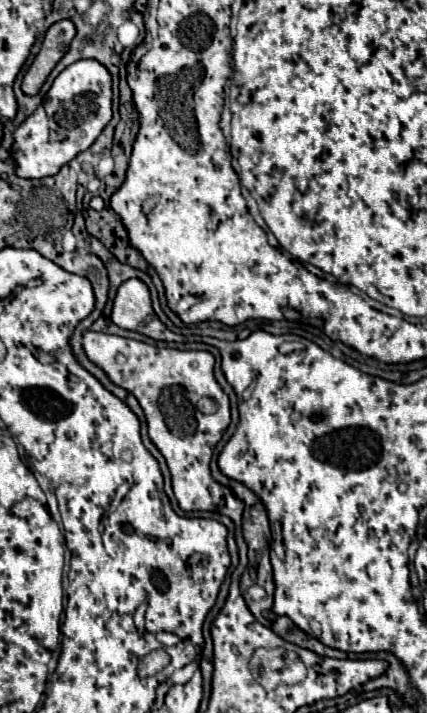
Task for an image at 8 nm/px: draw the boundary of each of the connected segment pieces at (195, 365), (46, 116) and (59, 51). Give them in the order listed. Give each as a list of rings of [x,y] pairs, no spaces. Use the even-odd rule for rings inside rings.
[[[84,332],[84,352],[114,384],[132,392],[140,402],[148,420],[150,440],[168,464],[174,496],[180,508],[184,512],[220,512],[240,526],[242,502],[238,502],[238,498],[230,494],[230,488],[216,482],[210,474],[214,446],[230,424],[230,400],[214,378],[214,356],[202,350],[158,348],[102,332]],[[202,396],[216,400],[218,410],[214,414],[202,414],[196,408],[196,402]]]
[[[78,60],[64,68],[48,90],[44,102],[14,132],[12,156],[22,178],[44,178],[56,174],[76,154],[94,144],[112,120],[112,74],[98,60]]]
[[[60,20],[48,28],[44,42],[42,42],[42,48],[40,48],[36,60],[32,62],[30,70],[26,72],[26,76],[22,80],[22,92],[24,94],[28,94],[28,96],[38,94],[38,90],[46,82],[48,74],[52,72],[52,68],[58,64],[58,60],[70,48],[74,34],[76,34],[76,30],[74,30],[74,24],[70,20]]]

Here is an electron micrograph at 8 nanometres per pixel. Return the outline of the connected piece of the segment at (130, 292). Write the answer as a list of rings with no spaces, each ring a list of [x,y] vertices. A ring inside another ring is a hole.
[[[136,278],[124,282],[118,288],[114,308],[110,314],[112,322],[124,330],[134,330],[154,340],[174,340],[176,334],[170,332],[154,314],[148,286]]]

